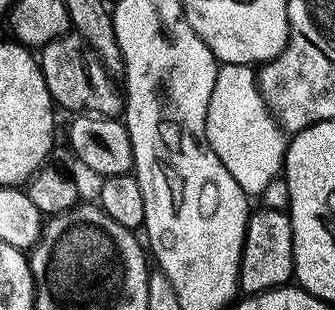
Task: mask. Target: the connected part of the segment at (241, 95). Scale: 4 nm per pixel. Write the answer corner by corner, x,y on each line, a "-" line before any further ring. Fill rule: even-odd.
224,65
217,70
206,117
206,137
218,161
230,169
230,177
249,196
259,196
269,181
281,174
286,135
264,104
251,66

